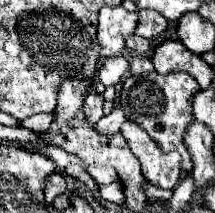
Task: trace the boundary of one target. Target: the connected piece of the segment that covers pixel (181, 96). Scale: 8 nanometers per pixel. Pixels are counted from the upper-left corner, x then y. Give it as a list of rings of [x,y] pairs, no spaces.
[[[150,71],[150,73],[142,73],[142,75],[128,75],[124,79],[122,91],[118,95],[118,103],[120,103],[122,111],[126,113],[128,121],[140,125],[164,153],[178,151],[182,155],[182,163],[180,163],[182,171],[192,171],[190,153],[186,151],[186,147],[182,143],[182,135],[184,135],[186,125],[192,123],[192,119],[194,119],[190,99],[196,91],[198,91],[198,83],[182,71],[172,71],[166,75]]]

